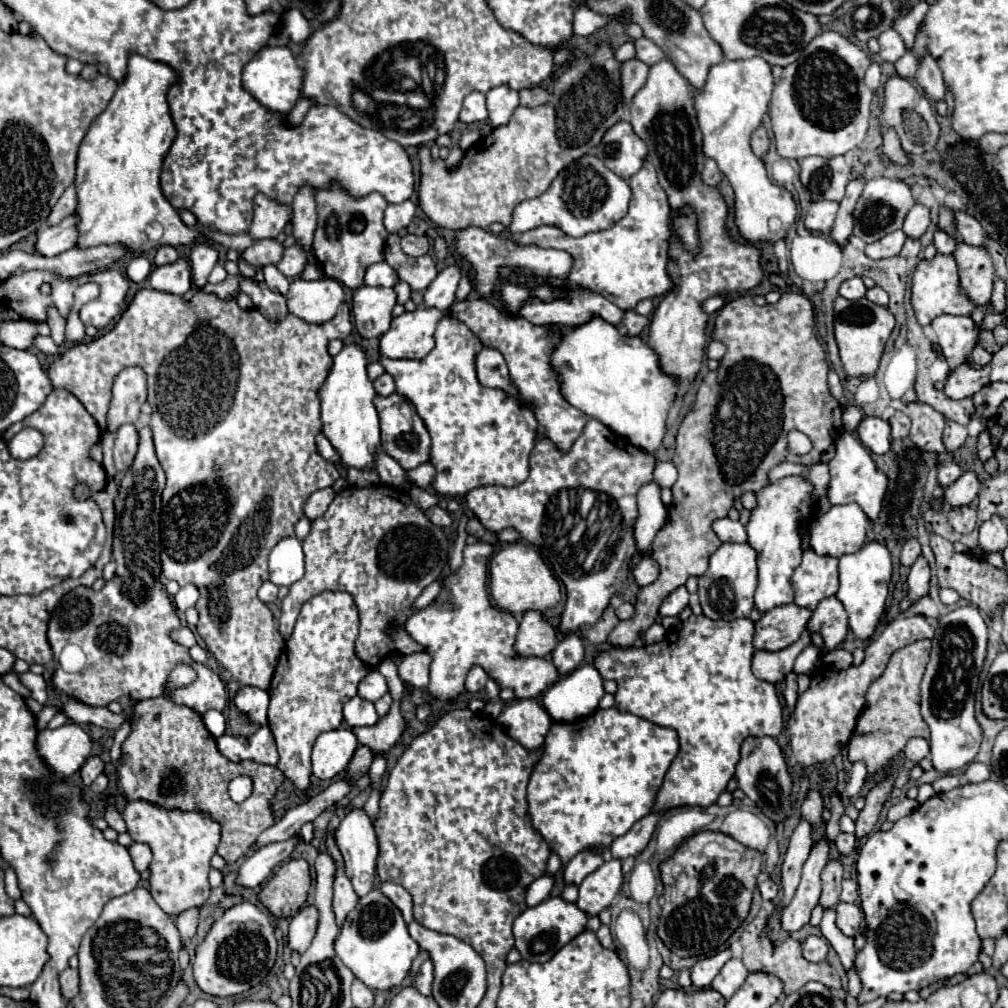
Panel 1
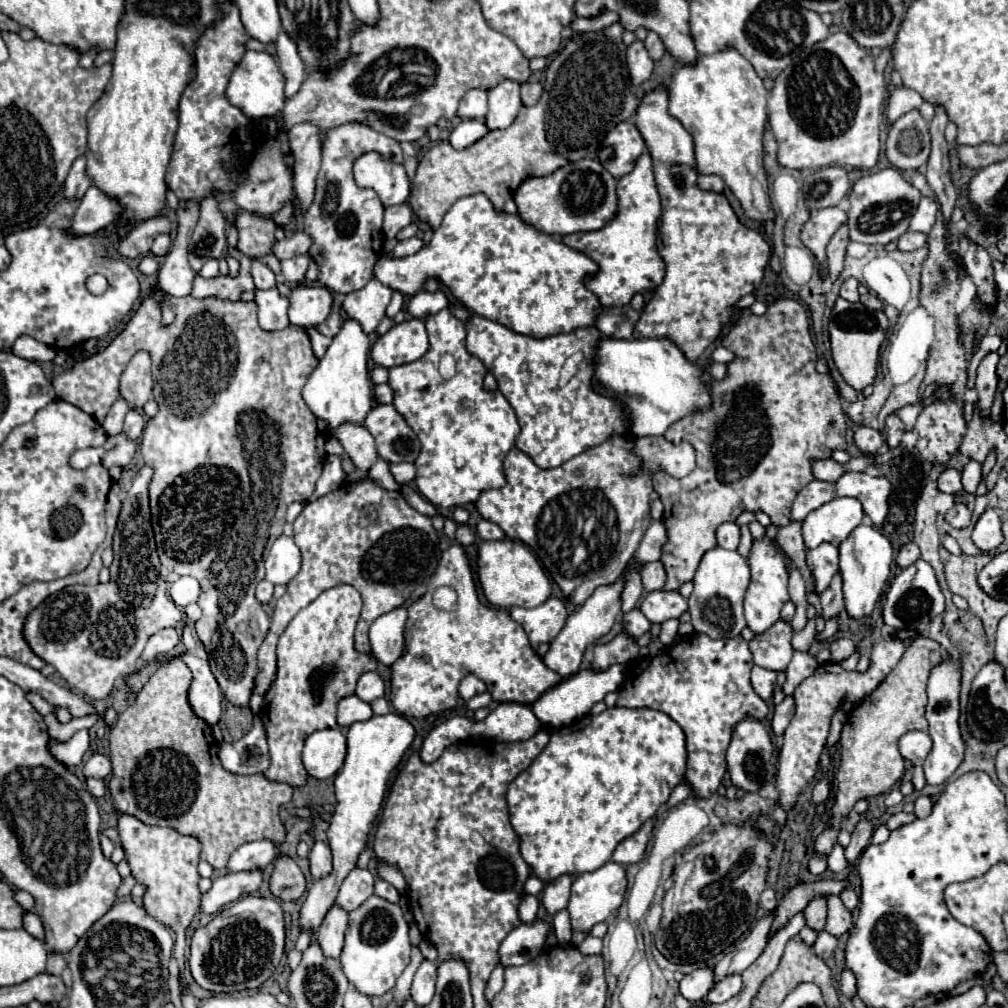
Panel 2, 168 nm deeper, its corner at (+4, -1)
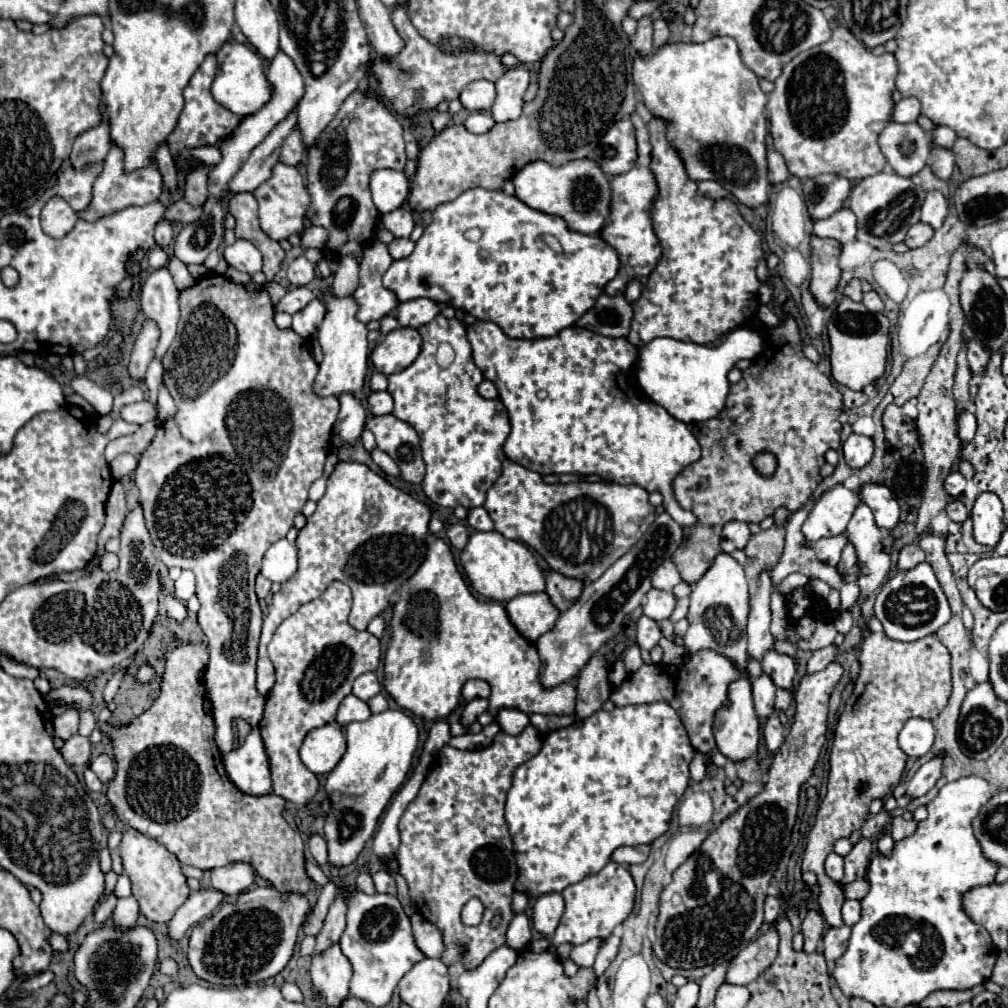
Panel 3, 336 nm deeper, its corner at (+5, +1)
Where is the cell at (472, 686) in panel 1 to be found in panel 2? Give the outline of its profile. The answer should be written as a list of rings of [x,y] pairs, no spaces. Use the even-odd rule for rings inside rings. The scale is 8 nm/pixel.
[[[466,675],[462,681],[460,681],[460,697],[464,701],[468,701],[470,697],[478,695],[478,693],[484,693],[486,691],[486,685],[476,677],[476,675]]]

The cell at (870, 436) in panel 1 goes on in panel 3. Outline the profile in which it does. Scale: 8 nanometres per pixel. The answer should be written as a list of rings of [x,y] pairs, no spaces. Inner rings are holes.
[[[851,433],[843,443],[843,457],[851,469],[863,469],[873,459],[873,441]]]

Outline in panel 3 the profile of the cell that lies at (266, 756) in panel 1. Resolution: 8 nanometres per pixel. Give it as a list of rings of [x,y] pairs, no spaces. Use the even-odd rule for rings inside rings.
[[[257,729],[249,733],[239,749],[223,755],[229,781],[245,795],[271,795],[271,771],[269,759],[263,747],[263,739]]]

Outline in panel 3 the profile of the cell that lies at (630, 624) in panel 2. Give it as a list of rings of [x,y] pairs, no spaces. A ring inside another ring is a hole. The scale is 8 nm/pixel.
[[[641,617],[639,621],[637,621],[637,643],[639,643],[639,647],[641,649],[647,649],[647,651],[651,651],[657,643],[659,643],[659,639],[661,639],[661,631],[659,631],[659,627],[657,627],[657,623],[653,621],[653,619],[649,619],[649,617]]]

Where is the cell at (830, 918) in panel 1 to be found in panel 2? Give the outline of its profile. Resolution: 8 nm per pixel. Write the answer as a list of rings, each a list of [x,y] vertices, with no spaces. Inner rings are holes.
[[[844,969],[842,971],[842,979],[840,979],[840,991],[846,995],[846,997],[852,997],[856,995],[856,977],[850,969]]]

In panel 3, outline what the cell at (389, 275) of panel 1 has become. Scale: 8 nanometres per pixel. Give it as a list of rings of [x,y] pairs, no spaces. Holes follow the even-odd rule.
[[[475,187],[456,200],[433,209],[433,221],[415,243],[415,251],[405,259],[395,261],[383,275],[383,283],[401,303],[421,297],[435,303],[453,303],[455,309],[463,309],[481,321],[497,323],[509,337],[537,339],[553,337],[561,329],[575,325],[575,321],[593,307],[605,285],[617,275],[619,265],[617,251],[599,235],[593,237],[571,231],[565,219],[531,209],[515,195]],[[545,235],[553,235],[561,243],[563,253],[555,253],[543,241]]]

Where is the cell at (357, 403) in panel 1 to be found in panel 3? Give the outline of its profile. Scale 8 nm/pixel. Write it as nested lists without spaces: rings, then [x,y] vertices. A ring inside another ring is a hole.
[[[327,291],[323,293],[321,301],[327,313],[317,333],[317,341],[323,349],[323,361],[319,365],[319,373],[315,379],[315,391],[317,395],[335,395],[335,397],[341,395],[341,391],[349,391],[359,397],[367,373],[367,355],[369,355],[367,325],[355,317],[359,305],[353,295],[335,297],[331,291]]]

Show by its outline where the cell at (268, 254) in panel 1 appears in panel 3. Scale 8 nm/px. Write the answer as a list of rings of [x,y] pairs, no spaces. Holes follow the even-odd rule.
[[[309,227],[301,235],[301,247],[303,249],[309,249],[309,247],[323,249],[325,243],[327,243],[327,239],[329,239],[329,231],[325,227]]]

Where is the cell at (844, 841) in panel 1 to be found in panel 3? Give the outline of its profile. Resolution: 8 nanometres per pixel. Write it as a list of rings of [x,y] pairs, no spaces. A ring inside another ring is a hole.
[[[831,853],[825,861],[825,871],[829,877],[833,877],[835,881],[843,879],[843,859],[837,853]]]

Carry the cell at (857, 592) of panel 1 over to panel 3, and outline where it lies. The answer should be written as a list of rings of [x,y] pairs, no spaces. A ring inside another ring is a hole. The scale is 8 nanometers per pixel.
[[[859,503],[849,525],[847,525],[847,539],[857,547],[859,559],[859,603],[863,603],[871,593],[875,593],[889,575],[891,557],[881,551],[883,533],[875,525],[873,513],[869,505]]]

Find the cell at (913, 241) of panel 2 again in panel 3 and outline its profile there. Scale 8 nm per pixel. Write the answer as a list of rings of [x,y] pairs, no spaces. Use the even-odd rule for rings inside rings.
[[[915,223],[915,225],[909,229],[907,237],[905,237],[905,245],[907,245],[909,249],[923,247],[927,241],[931,241],[933,233],[935,233],[935,229],[929,227],[927,223]]]

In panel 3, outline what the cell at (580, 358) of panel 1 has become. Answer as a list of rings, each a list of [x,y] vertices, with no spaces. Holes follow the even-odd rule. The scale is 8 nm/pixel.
[[[739,327],[733,329],[719,345],[715,347],[703,347],[697,343],[685,343],[669,337],[657,337],[651,343],[647,343],[639,351],[639,363],[637,363],[637,379],[647,397],[665,407],[675,419],[683,423],[693,421],[707,421],[717,417],[723,407],[729,393],[729,379],[727,373],[735,367],[737,361],[743,357],[759,357],[763,351],[765,337],[761,331]]]

